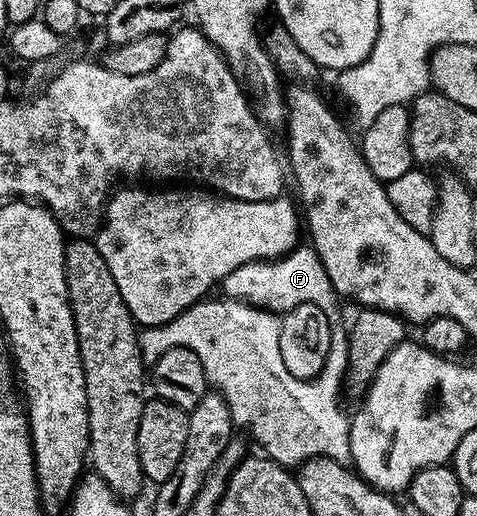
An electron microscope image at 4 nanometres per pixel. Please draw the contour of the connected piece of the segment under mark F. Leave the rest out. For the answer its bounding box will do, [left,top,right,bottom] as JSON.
[221,244,347,368]

